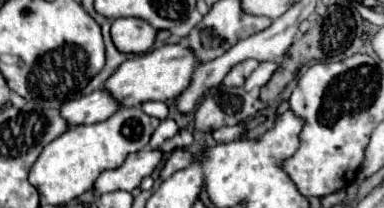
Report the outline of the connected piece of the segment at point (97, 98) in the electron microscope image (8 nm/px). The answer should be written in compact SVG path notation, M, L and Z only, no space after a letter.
M96 89L90 95L68 101L62 107L62 117L70 125L92 125L108 119L112 113L118 111L118 107L120 103L114 99L114 95L110 95L110 91Z

